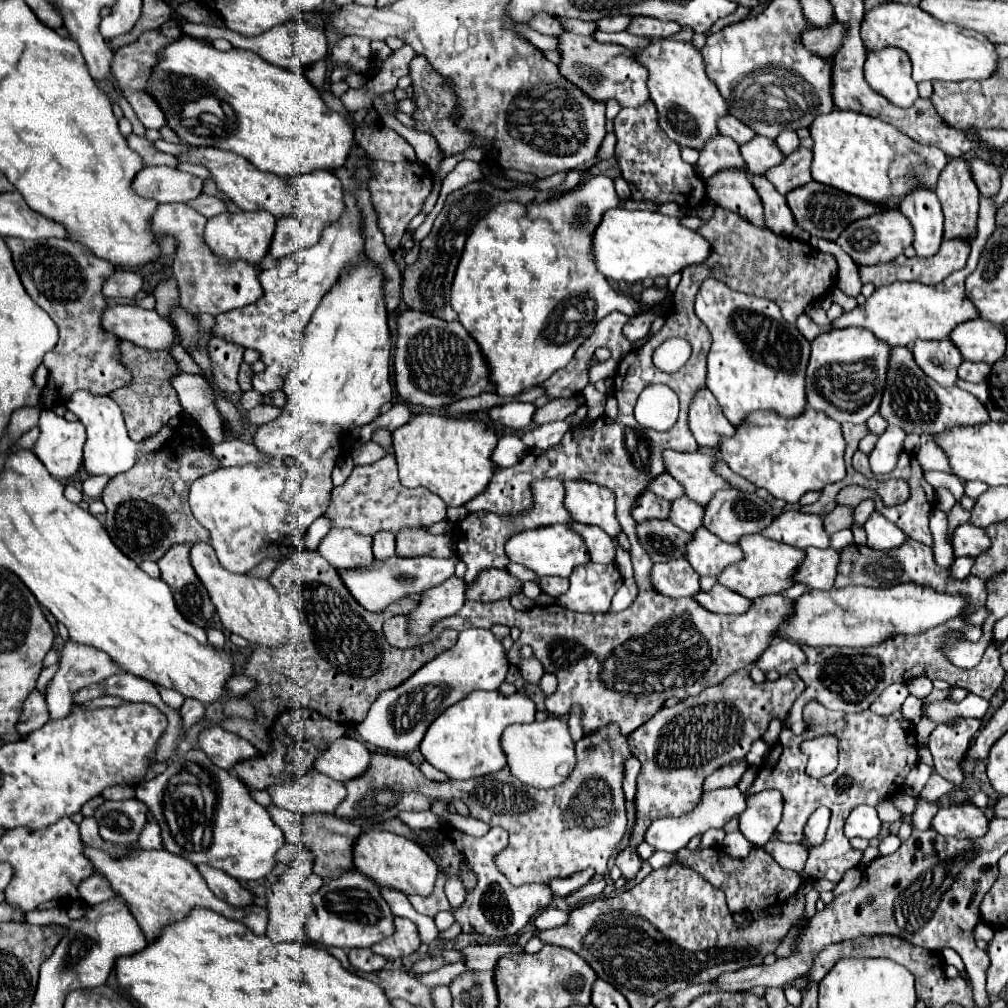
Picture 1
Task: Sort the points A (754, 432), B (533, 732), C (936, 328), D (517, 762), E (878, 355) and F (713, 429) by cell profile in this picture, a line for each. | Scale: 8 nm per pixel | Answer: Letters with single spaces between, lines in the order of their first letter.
A
B D
C
E
F

